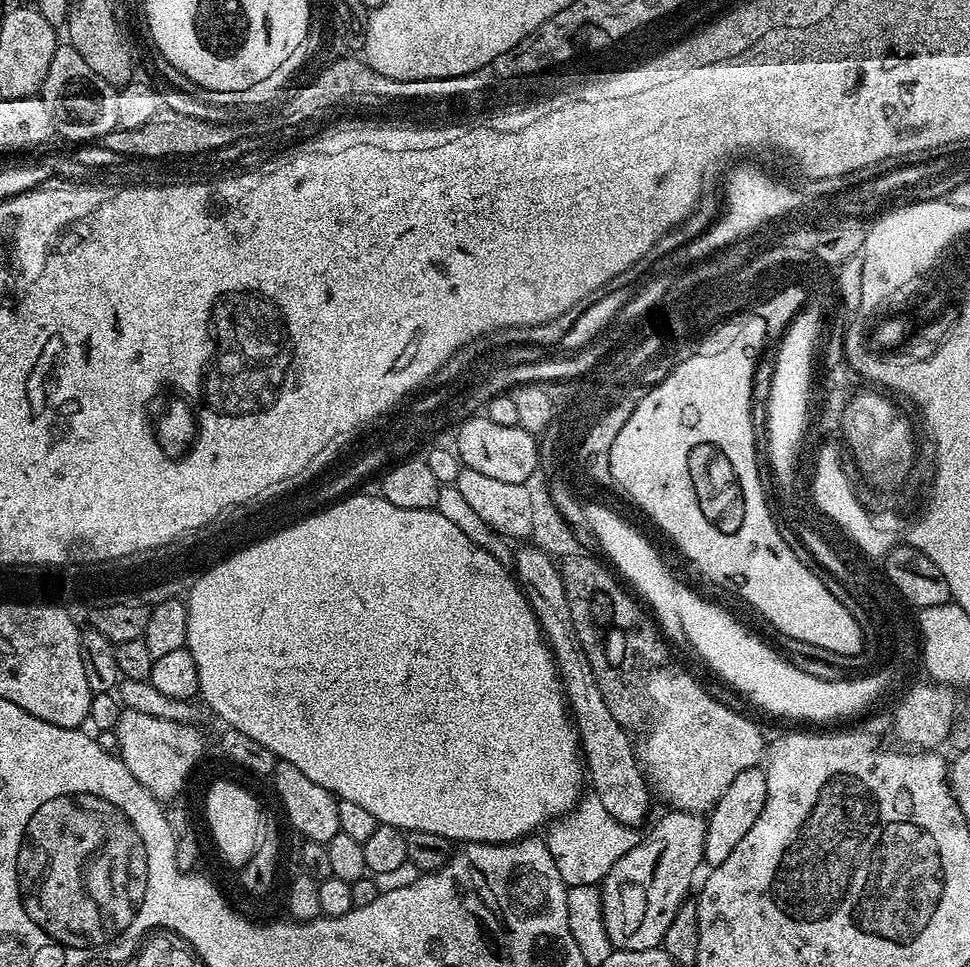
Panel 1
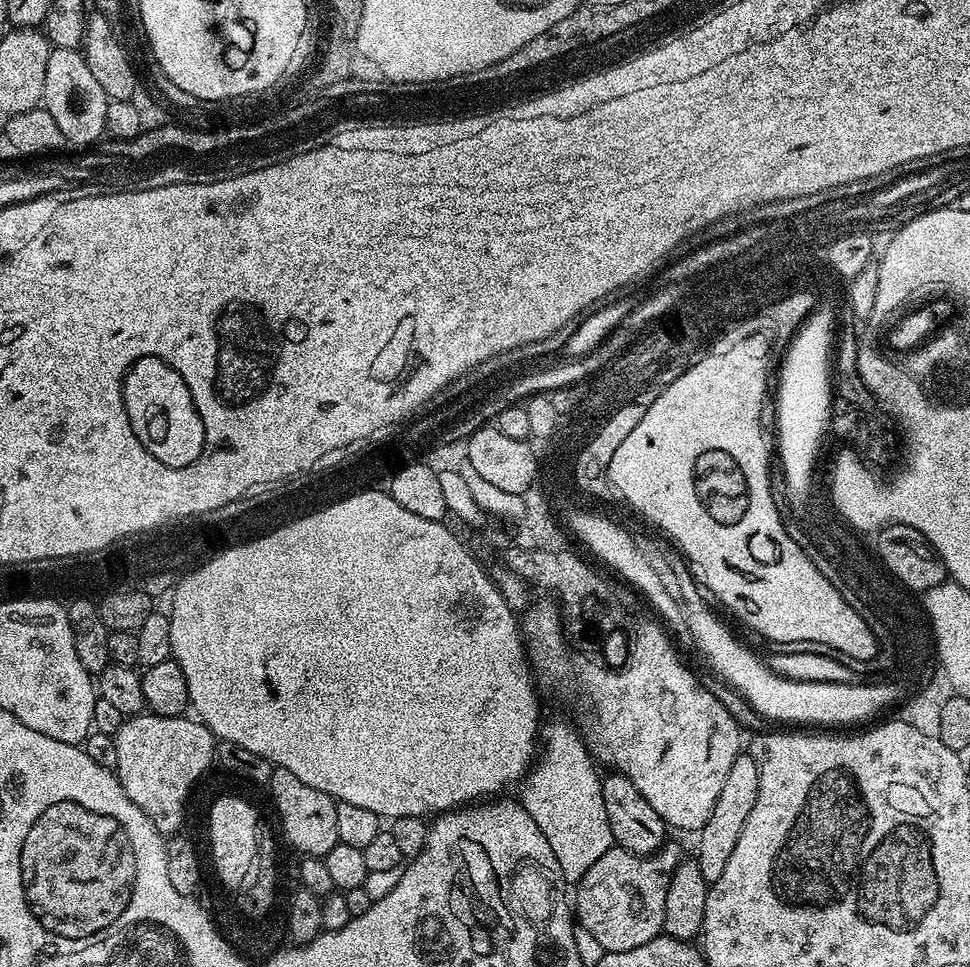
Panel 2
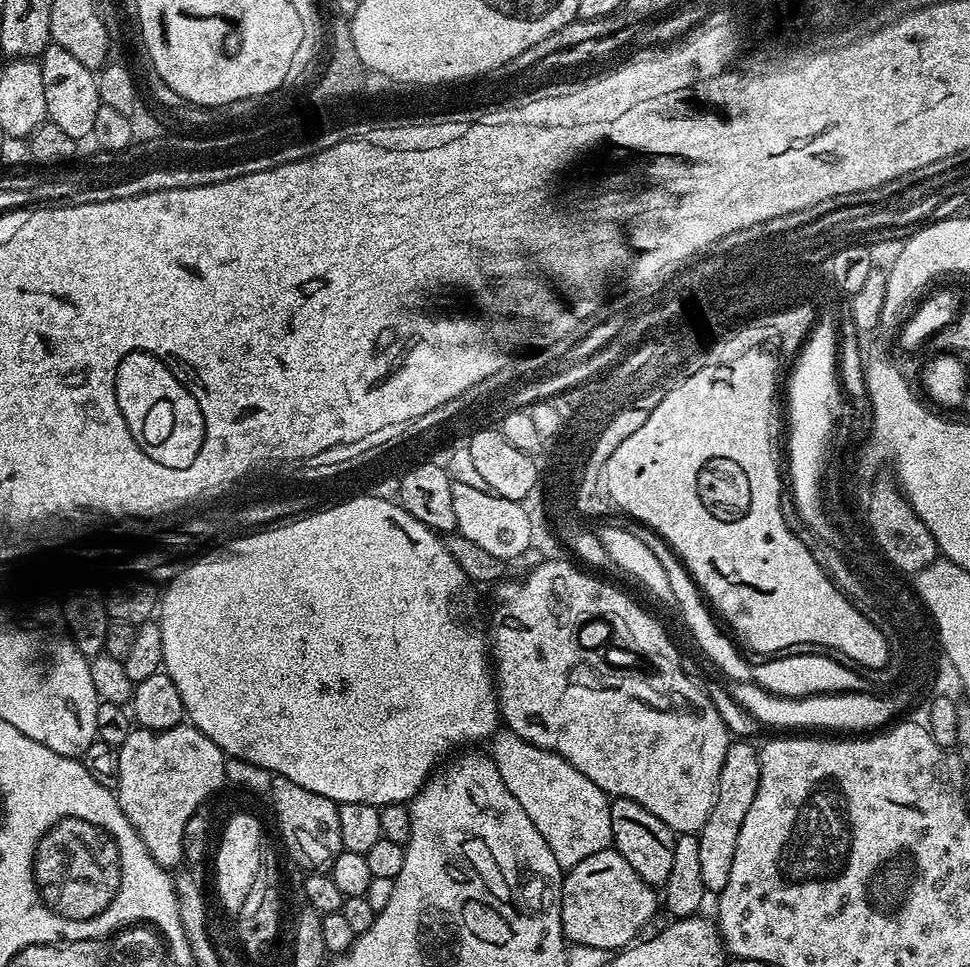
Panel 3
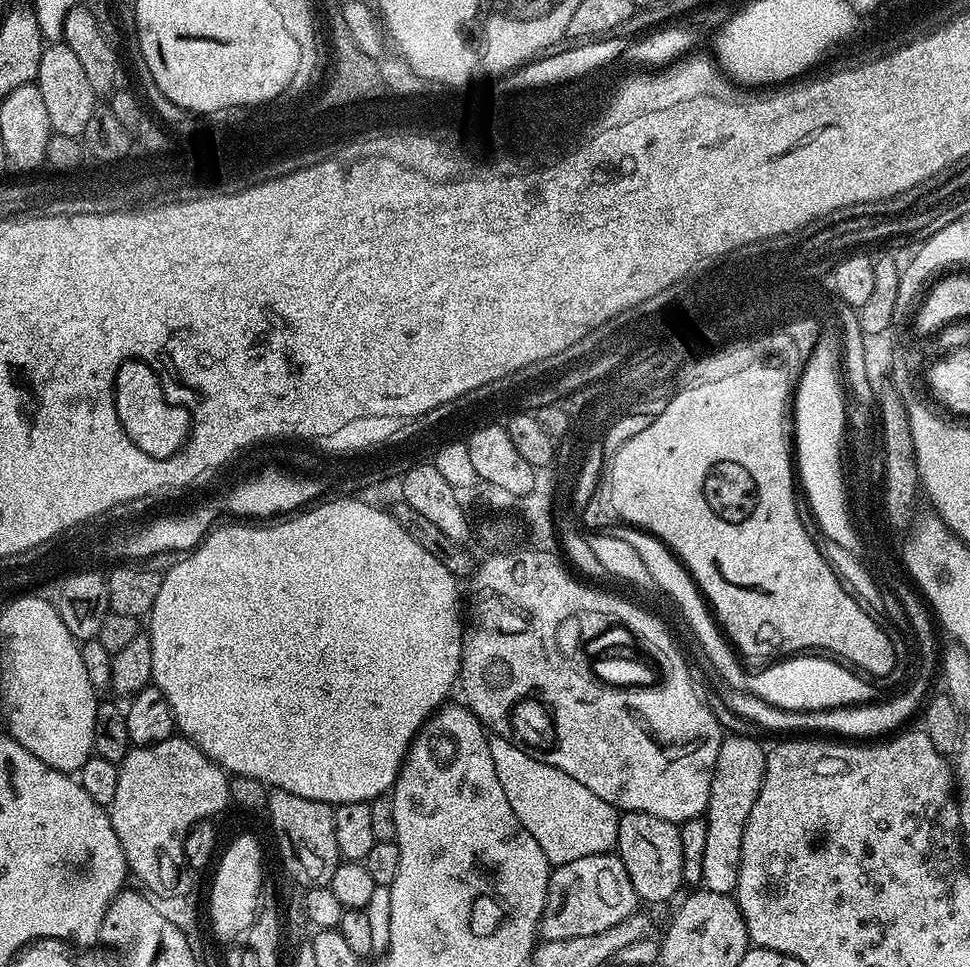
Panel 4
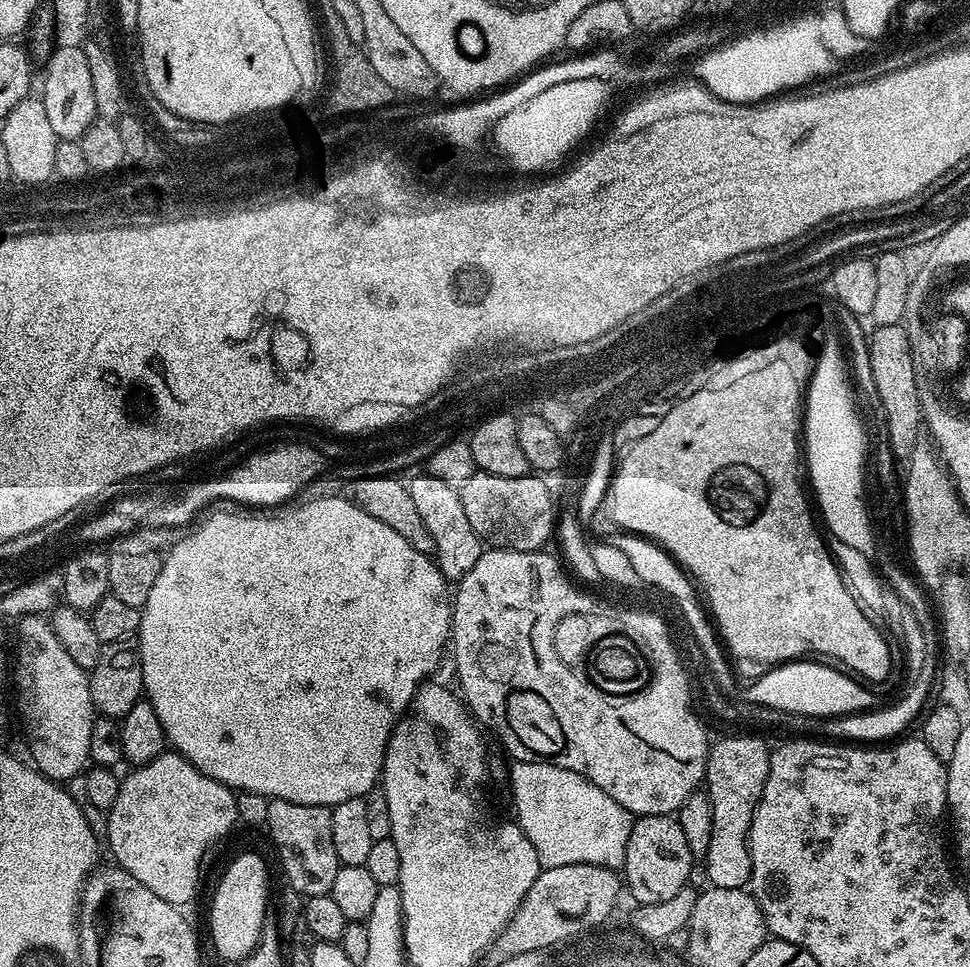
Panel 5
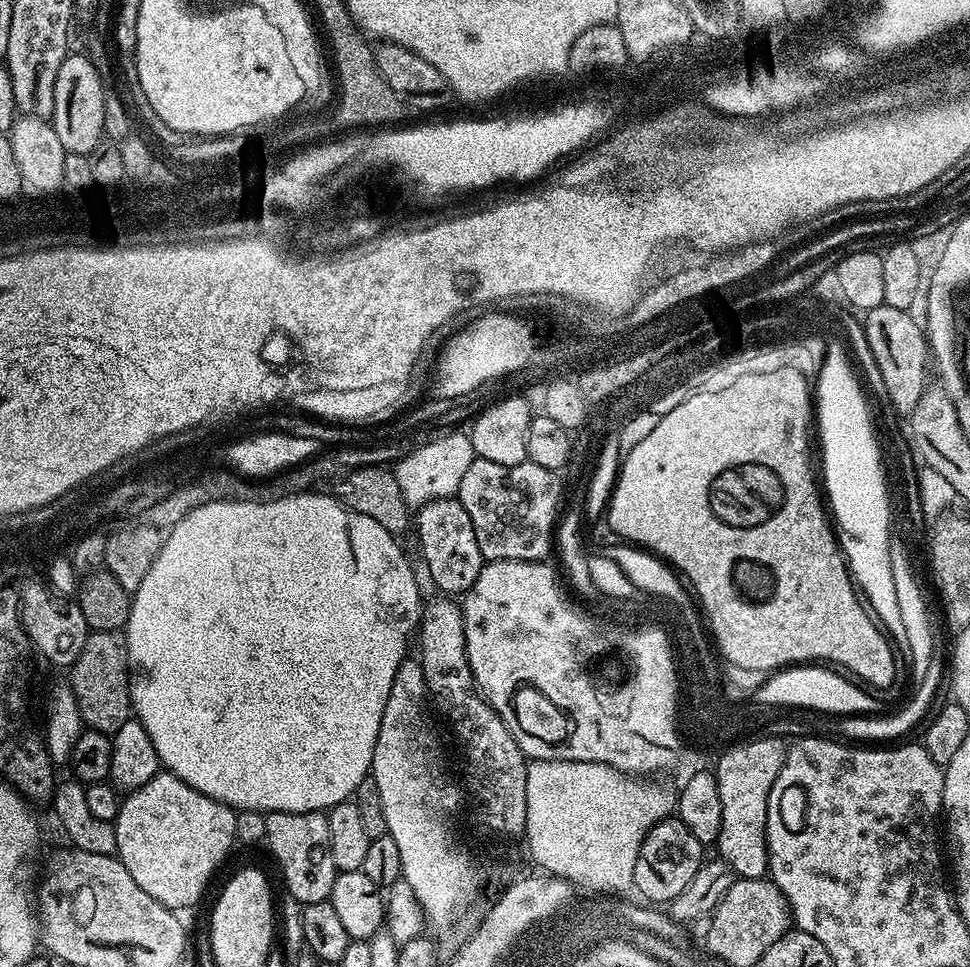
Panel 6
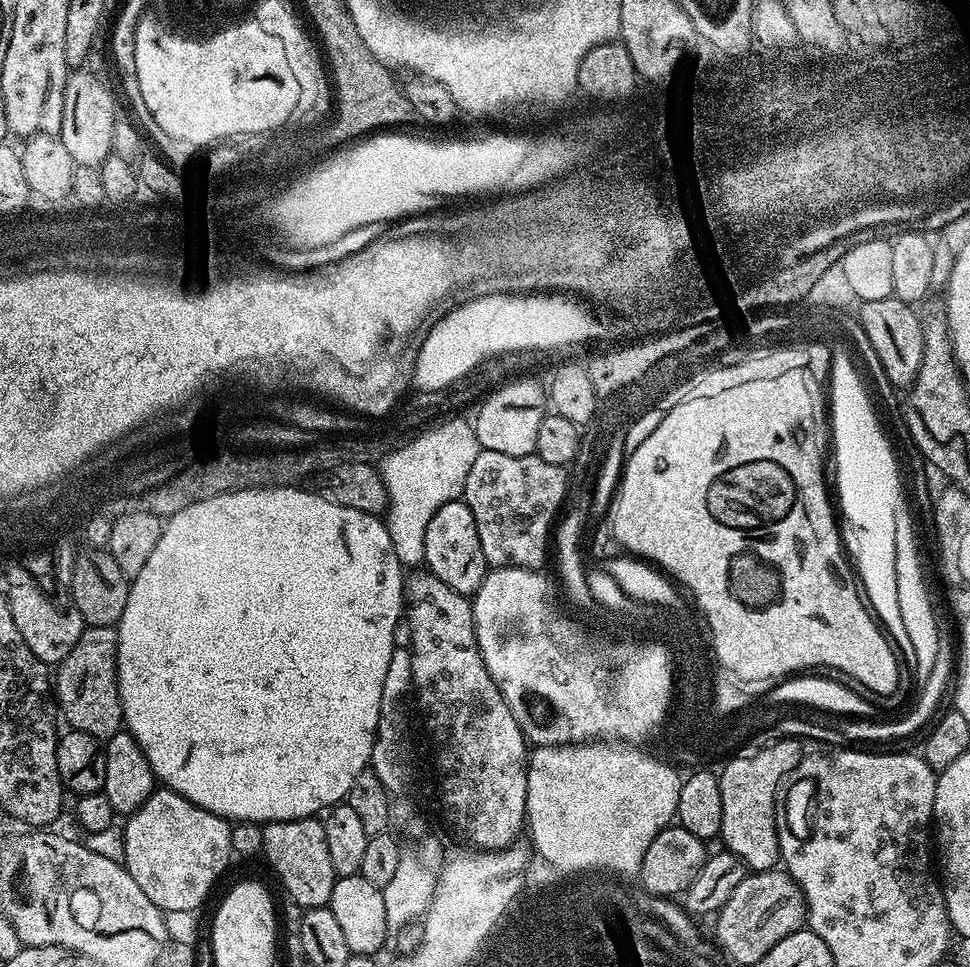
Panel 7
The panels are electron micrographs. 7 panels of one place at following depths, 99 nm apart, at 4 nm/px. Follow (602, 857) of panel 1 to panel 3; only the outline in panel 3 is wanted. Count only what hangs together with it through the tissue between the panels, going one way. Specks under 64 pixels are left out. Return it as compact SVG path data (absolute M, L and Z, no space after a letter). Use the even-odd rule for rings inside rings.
M544 750L538 754L538 774L536 786L526 786L526 782L506 782L506 790L518 798L522 810L526 810L530 822L538 826L538 834L546 838L546 846L558 858L558 866L569 870L598 851L607 849L612 844L610 826L610 798L586 774L578 774L566 758Z

